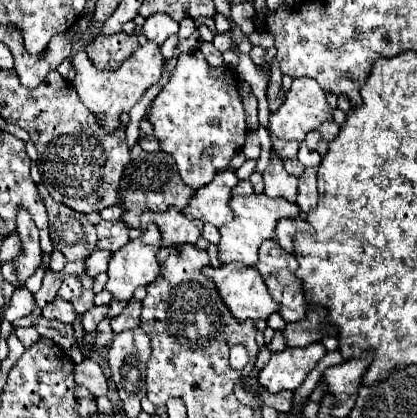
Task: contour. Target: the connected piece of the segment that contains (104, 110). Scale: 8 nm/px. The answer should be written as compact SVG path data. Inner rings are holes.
M148 40L144 46L140 46L138 52L134 52L116 70L94 68L94 64L90 64L90 58L86 56L86 52L78 50L72 56L72 66L76 68L76 80L72 84L74 84L82 104L94 114L100 130L116 132L116 130L120 130L120 114L122 112L130 112L140 102L144 92L150 86L158 84L160 72L162 72L162 62L164 62L164 58L162 58L160 46L154 44L152 40Z

